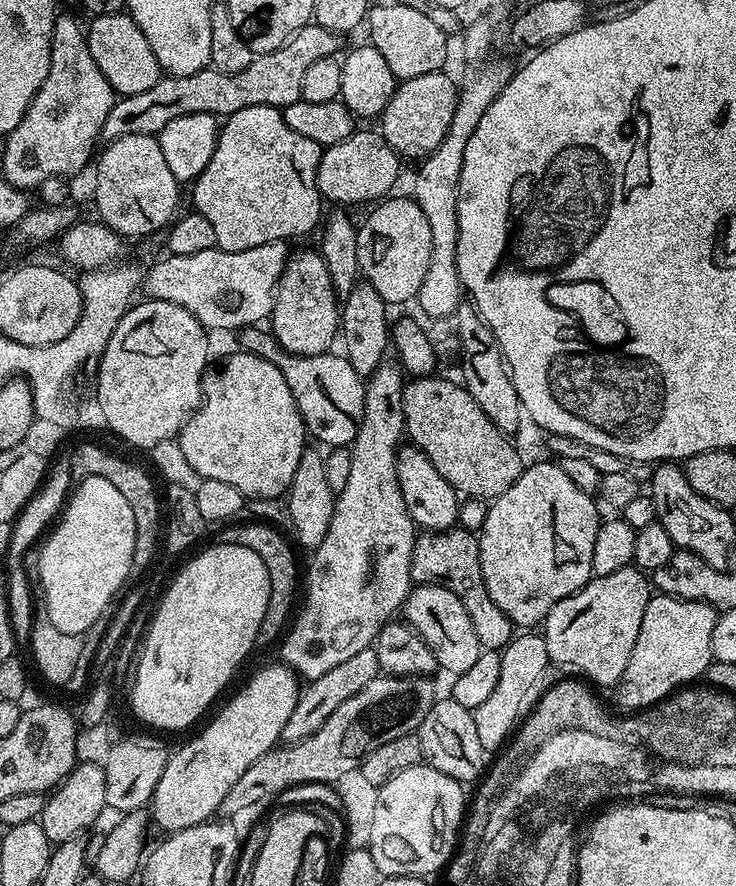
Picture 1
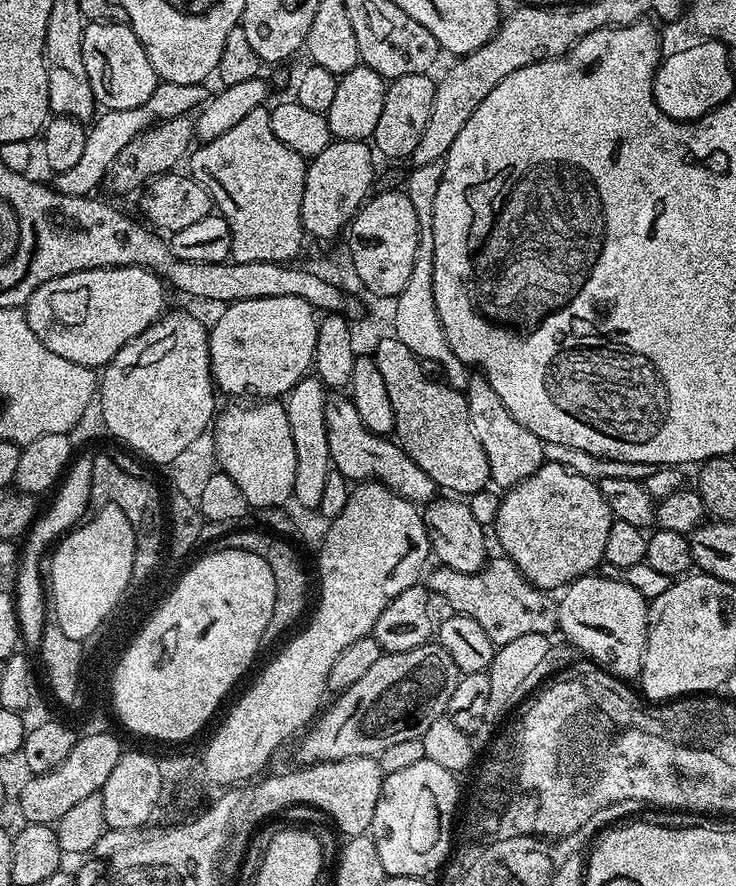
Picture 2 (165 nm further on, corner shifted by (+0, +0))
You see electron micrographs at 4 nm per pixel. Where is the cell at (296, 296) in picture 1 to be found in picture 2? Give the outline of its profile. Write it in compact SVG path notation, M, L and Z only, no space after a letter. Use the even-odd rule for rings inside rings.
M289 296L273 300L241 300L237 308L228 306L221 312L224 313L217 318L216 325L211 325L208 333L212 379L221 393L229 392L232 396L240 396L243 392L249 392L252 395L249 397L261 401L284 398L303 376L309 375L316 358L318 316L305 300Z

